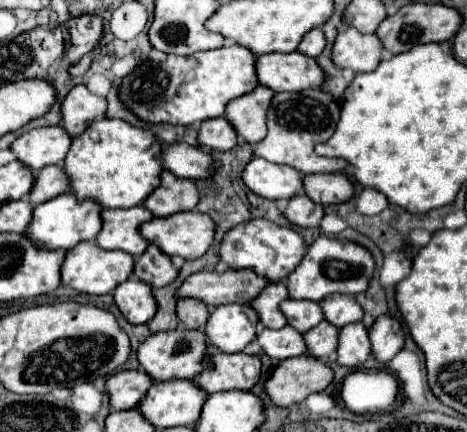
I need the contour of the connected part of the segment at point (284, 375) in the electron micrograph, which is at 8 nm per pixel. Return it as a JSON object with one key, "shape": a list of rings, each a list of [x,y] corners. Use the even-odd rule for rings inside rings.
{"shape":[[[308,354],[280,362],[266,382],[266,392],[278,406],[302,402],[312,392],[322,392],[334,380],[334,370]]]}

